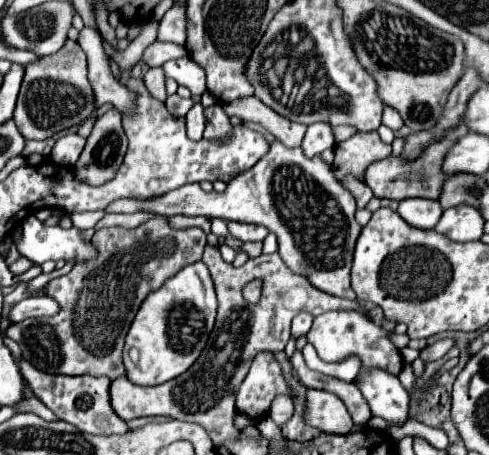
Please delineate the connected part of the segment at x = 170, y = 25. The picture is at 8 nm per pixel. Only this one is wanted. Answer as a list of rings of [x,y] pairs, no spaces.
[[[175,3],[165,13],[165,17],[161,19],[159,41],[171,41],[185,47],[185,41],[187,41],[187,15],[185,15],[187,7],[185,5],[187,3]]]

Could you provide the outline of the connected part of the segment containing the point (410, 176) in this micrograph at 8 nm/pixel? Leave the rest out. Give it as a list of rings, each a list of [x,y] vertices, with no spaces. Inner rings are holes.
[[[459,123],[457,129],[449,131],[443,141],[433,143],[433,145],[431,145],[417,161],[413,161],[413,163],[403,163],[399,157],[387,157],[387,159],[383,159],[383,161],[371,163],[371,165],[367,167],[367,173],[363,175],[365,185],[369,185],[371,191],[373,191],[373,195],[379,197],[379,199],[381,199],[381,197],[385,197],[385,199],[395,199],[395,201],[409,199],[409,197],[439,199],[439,189],[443,187],[443,181],[445,181],[443,173],[439,171],[439,165],[441,165],[445,153],[449,151],[449,147],[453,145],[453,141],[459,139],[459,137],[463,137],[467,131],[469,131],[469,129],[467,129],[463,123]]]

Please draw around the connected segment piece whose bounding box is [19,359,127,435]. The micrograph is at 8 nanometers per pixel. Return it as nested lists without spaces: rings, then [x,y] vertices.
[[[21,359],[19,367],[23,373],[23,379],[29,383],[35,397],[39,401],[43,401],[59,419],[75,425],[77,429],[81,429],[85,433],[93,433],[93,435],[111,435],[111,433],[121,435],[127,431],[127,423],[115,415],[115,411],[111,409],[111,403],[109,403],[111,379],[93,377],[93,375],[77,375],[77,377],[51,375],[51,373],[35,369],[27,359]]]

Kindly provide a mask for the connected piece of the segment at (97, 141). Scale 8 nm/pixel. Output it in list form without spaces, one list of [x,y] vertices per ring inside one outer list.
[[[109,109],[97,117],[89,141],[75,163],[75,175],[89,185],[103,185],[115,177],[127,151],[127,137],[121,127],[121,113]]]

